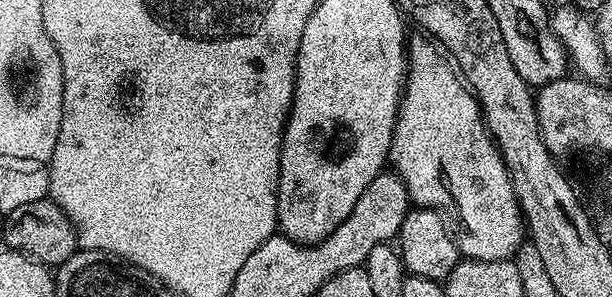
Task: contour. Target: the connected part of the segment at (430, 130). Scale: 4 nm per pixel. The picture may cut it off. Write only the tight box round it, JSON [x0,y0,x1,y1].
[390,37,525,262]

